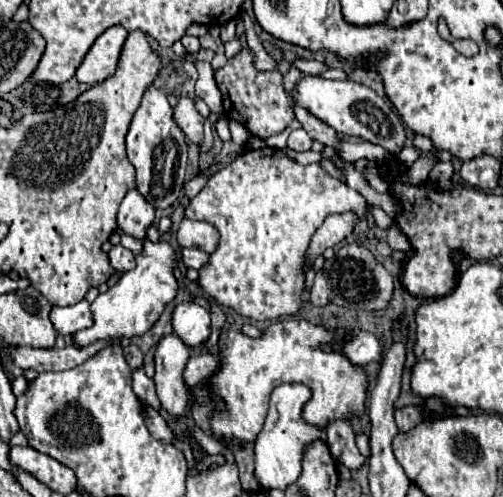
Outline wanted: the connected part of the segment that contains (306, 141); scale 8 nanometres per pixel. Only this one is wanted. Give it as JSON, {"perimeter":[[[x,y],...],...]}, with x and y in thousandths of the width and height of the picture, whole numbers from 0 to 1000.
{"perimeter":[[[588,260],[577,268],[573,276],[573,300],[581,304],[616,304],[620,296],[620,280],[604,260]]]}

